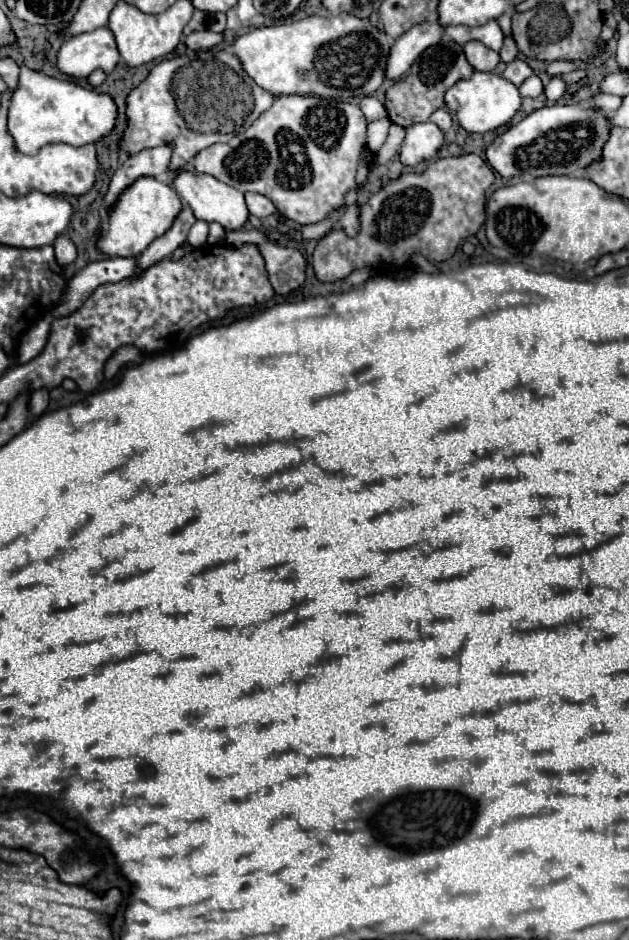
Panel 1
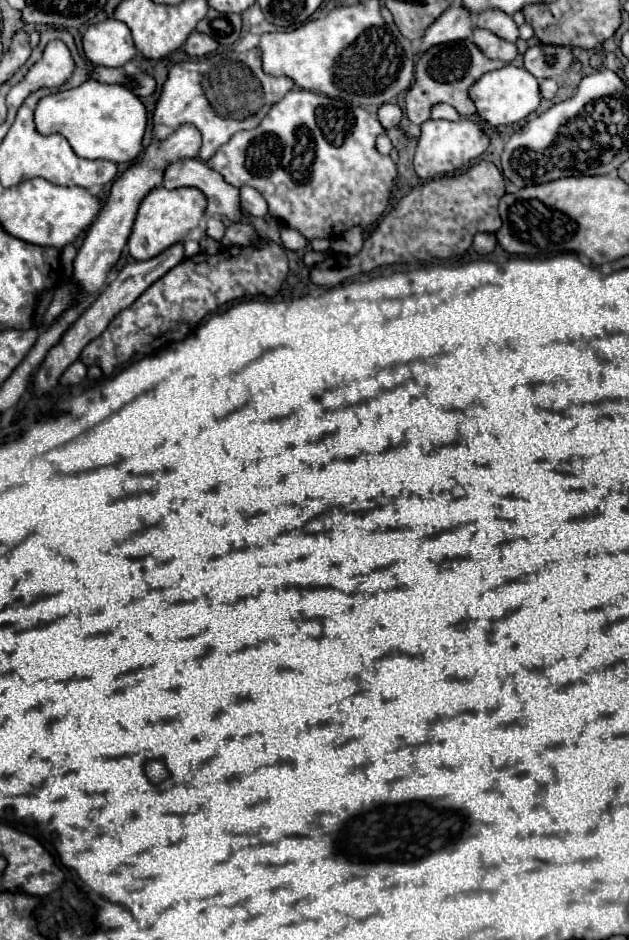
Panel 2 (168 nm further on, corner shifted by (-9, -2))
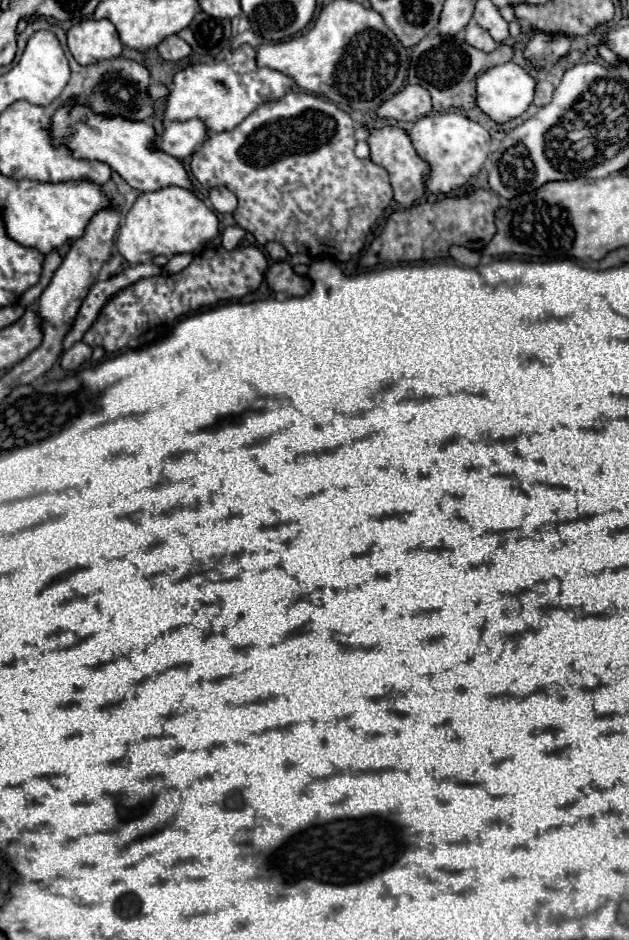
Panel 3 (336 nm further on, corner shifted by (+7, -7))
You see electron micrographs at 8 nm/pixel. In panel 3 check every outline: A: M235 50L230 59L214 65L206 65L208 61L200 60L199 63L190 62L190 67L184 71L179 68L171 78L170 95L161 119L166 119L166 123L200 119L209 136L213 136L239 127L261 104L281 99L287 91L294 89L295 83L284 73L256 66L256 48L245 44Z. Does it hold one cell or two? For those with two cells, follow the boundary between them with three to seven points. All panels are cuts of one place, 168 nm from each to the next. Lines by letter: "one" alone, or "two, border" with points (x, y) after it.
A: one

